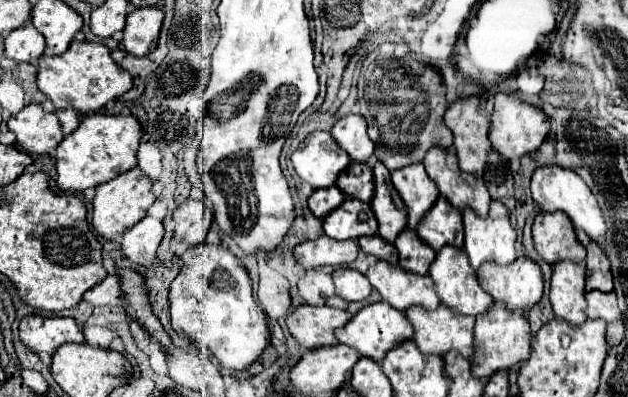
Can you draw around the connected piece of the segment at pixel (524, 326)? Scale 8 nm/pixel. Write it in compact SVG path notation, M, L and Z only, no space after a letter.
M494 302L492 310L476 316L474 328L474 356L472 356L472 374L476 378L488 378L490 374L514 366L530 358L530 324L526 314L516 314L508 310L502 302Z

